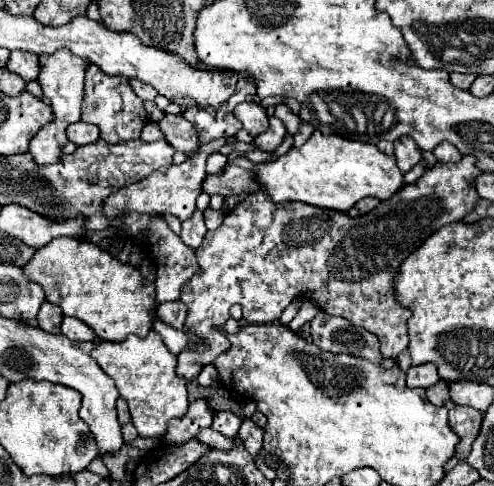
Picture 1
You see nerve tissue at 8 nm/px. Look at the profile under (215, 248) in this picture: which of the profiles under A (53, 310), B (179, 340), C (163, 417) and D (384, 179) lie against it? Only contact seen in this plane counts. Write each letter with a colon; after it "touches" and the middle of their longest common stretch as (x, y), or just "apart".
A: apart
B: touches (188, 341)
C: touches (176, 372)
D: touches (303, 202)

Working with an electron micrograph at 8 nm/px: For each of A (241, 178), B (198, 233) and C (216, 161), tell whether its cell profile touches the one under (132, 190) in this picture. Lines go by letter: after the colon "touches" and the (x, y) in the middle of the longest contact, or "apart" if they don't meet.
A: touches (202, 183)
B: touches (191, 215)
C: touches (206, 165)

